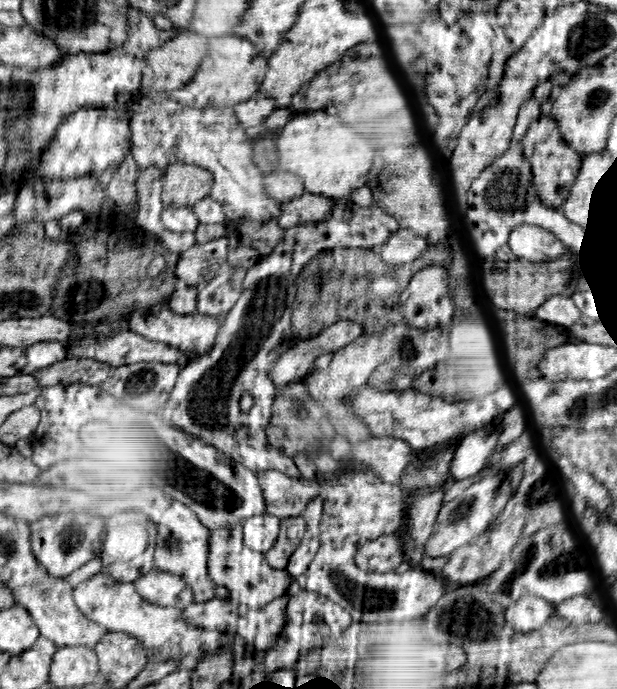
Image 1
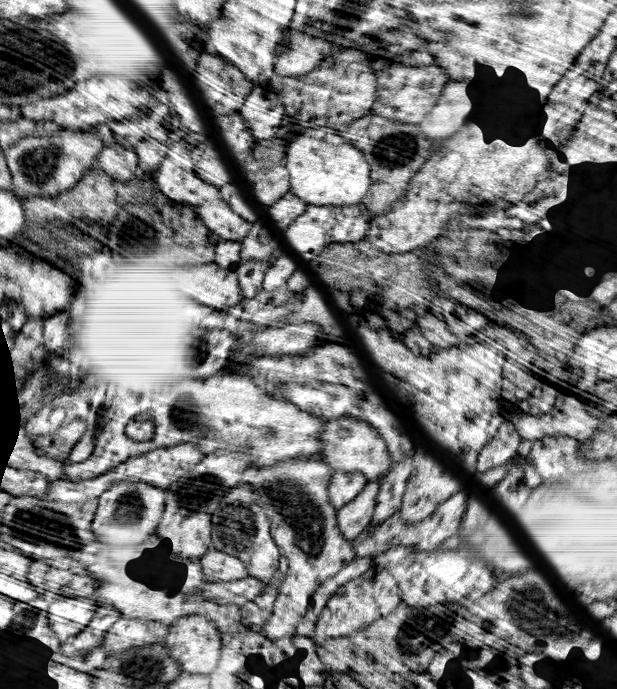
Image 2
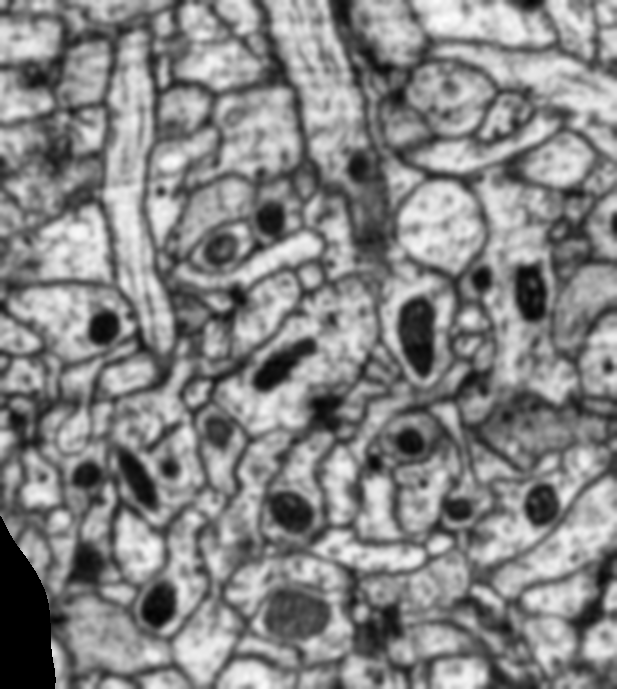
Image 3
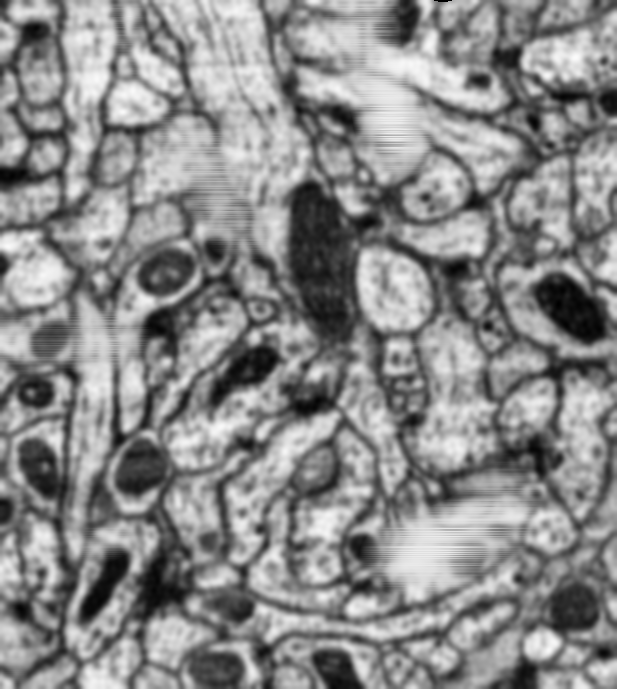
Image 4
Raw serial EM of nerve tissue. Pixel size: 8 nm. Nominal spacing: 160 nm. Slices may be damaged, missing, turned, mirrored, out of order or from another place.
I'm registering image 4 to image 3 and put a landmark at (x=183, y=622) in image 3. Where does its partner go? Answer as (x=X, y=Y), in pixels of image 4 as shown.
(x=99, y=652)

